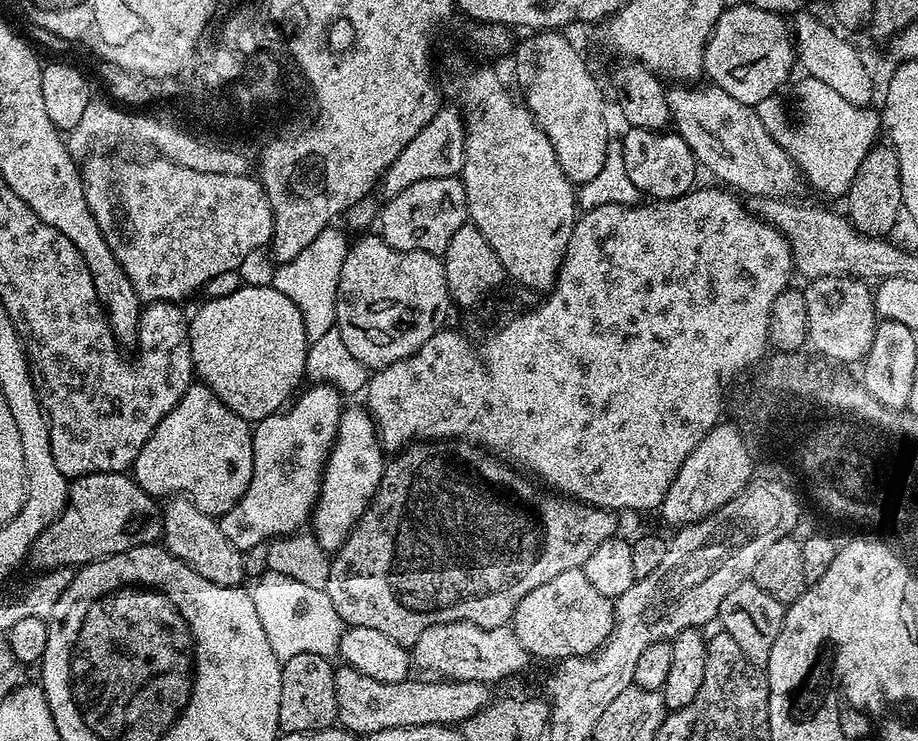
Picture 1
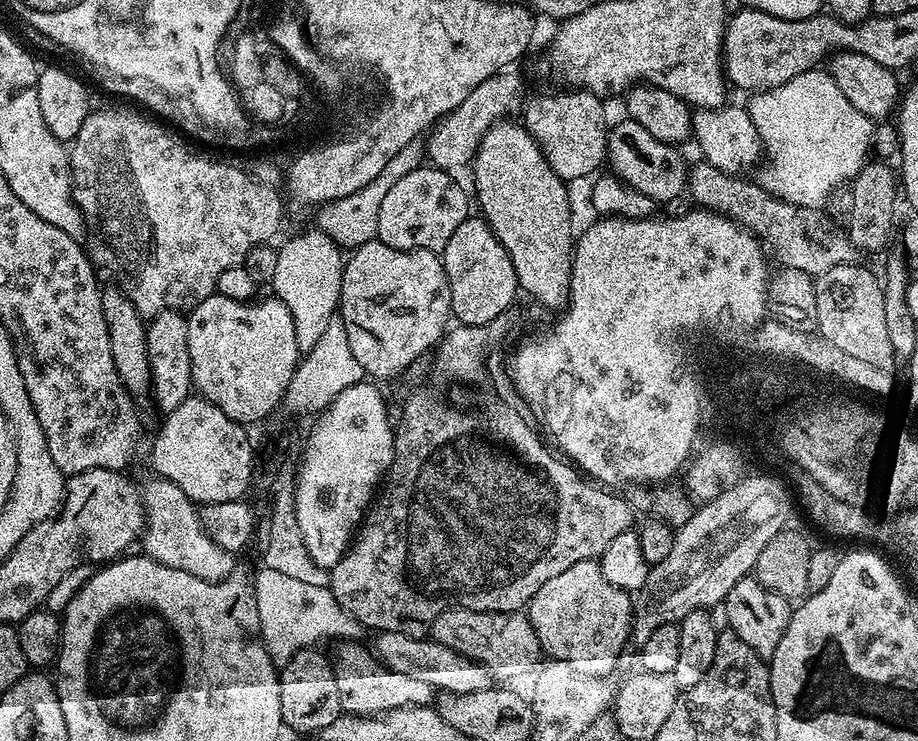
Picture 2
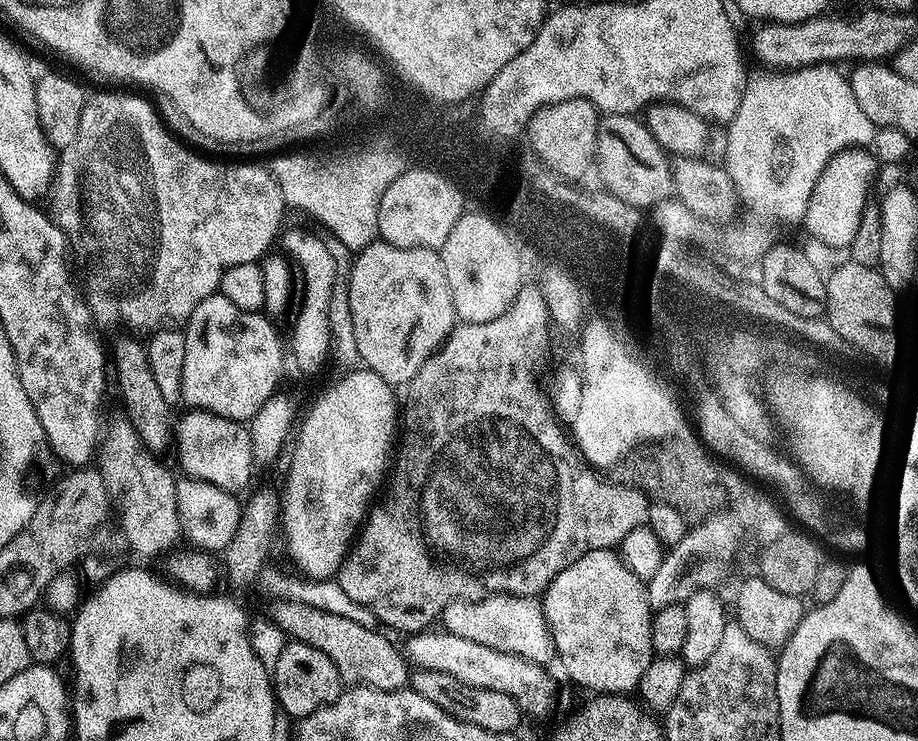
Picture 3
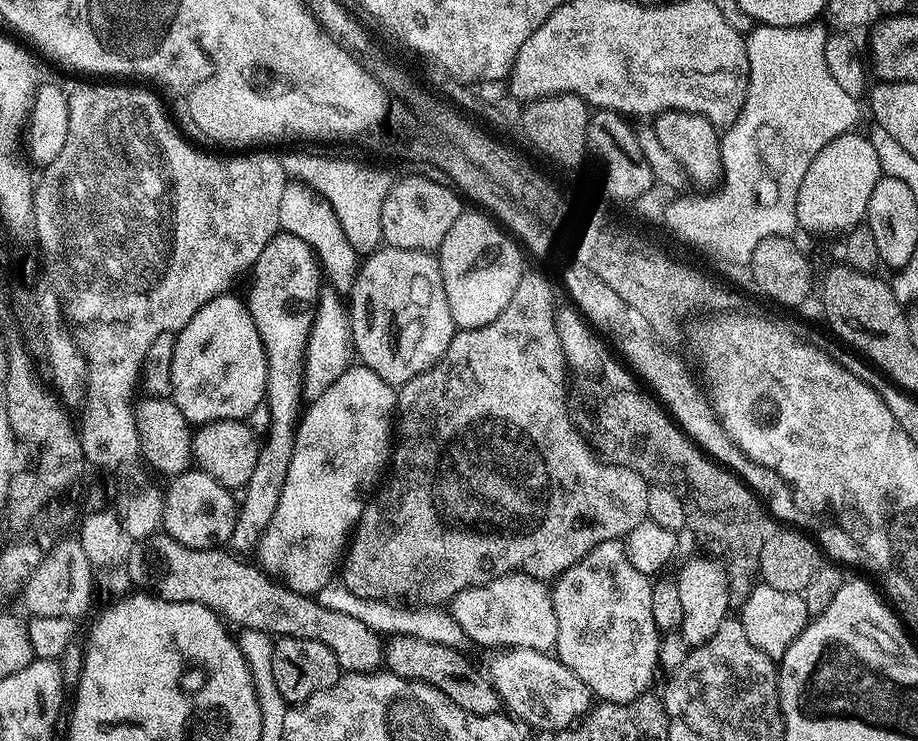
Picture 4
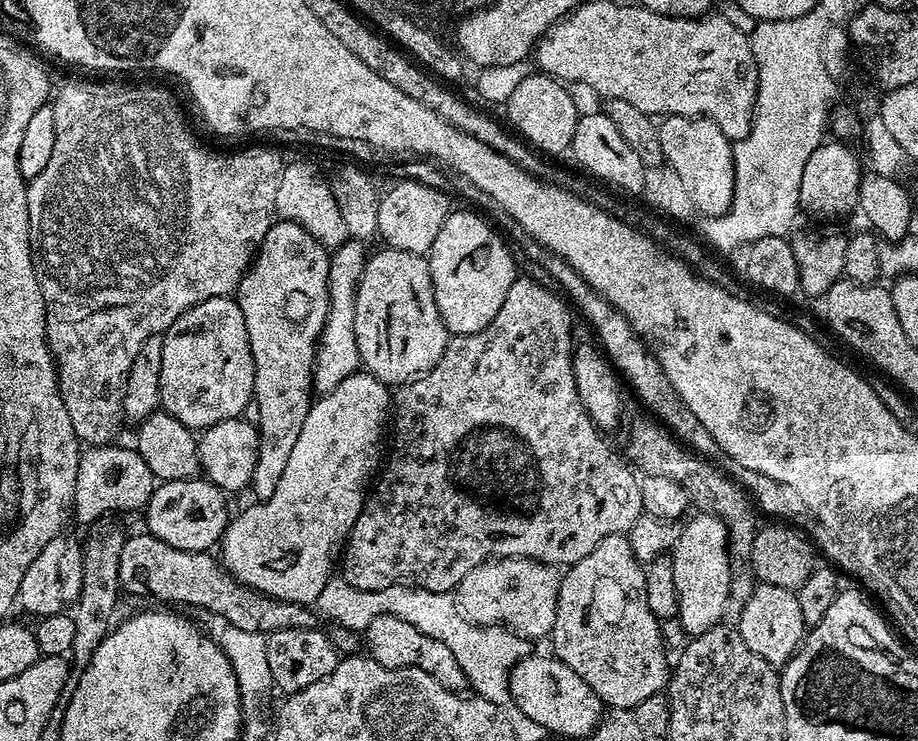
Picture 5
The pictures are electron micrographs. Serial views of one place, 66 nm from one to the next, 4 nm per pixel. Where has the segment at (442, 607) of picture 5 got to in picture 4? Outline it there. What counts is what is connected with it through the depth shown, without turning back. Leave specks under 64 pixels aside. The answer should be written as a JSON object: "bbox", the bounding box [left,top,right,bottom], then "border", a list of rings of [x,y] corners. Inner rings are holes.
{"bbox":[318,582,466,649],"border":[[[333,582],[318,593],[322,606],[330,610],[338,610],[342,614],[350,614],[366,626],[370,626],[377,634],[403,634],[429,640],[432,644],[445,644],[447,648],[459,649],[460,643],[465,643],[466,637],[463,630],[454,622],[451,611],[441,610],[436,606],[401,606],[396,602],[387,600],[363,600],[350,594],[339,583]],[[413,608],[413,609],[412,609]]]}

